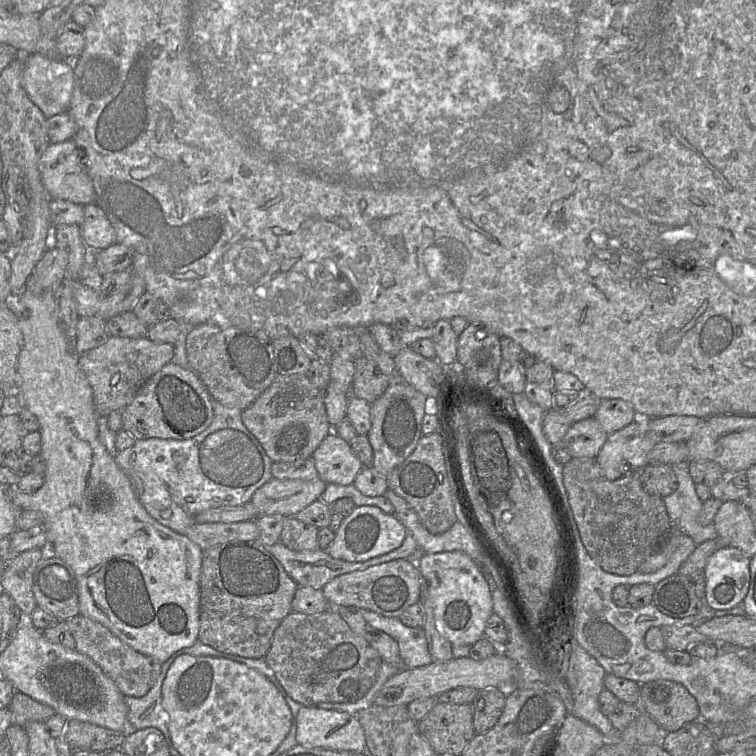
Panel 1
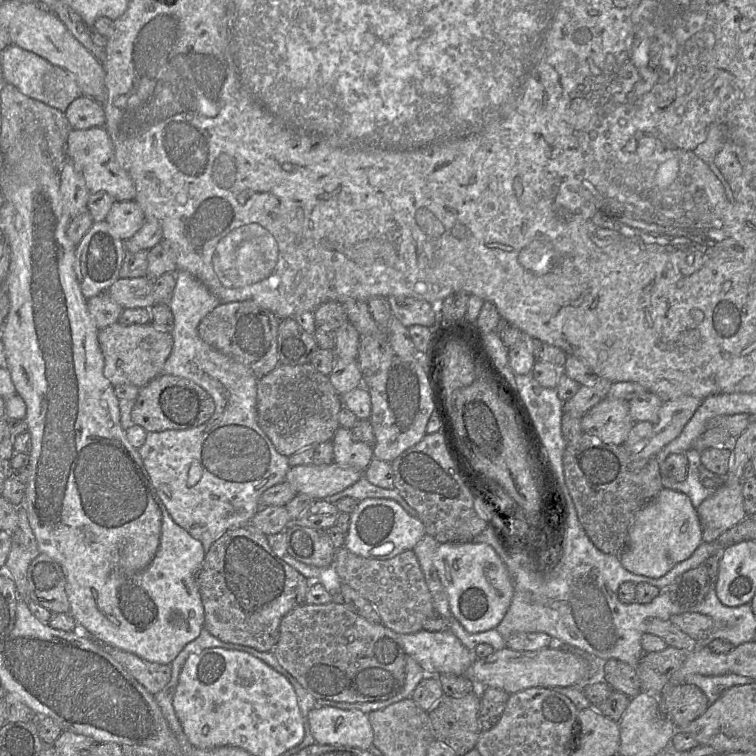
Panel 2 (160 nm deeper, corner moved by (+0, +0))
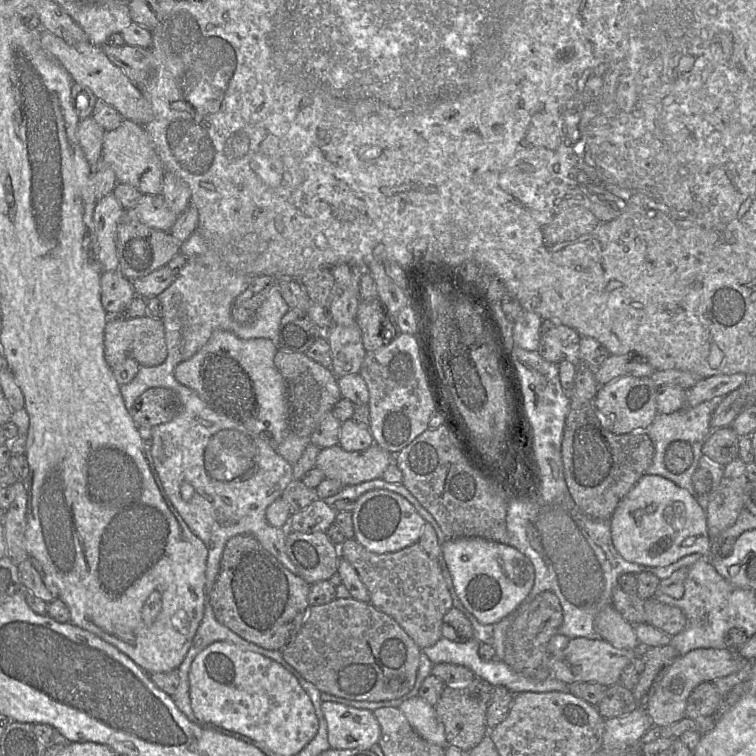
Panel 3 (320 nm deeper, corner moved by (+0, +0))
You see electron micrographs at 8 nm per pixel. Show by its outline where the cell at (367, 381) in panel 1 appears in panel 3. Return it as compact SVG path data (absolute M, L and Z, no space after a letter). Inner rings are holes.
M379 298L359 302L356 323L366 352L374 351L388 344L398 333L397 326L391 322L385 306Z

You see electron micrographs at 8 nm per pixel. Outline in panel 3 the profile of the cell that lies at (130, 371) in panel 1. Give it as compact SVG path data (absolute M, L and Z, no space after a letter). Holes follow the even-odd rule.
M149 315L120 321L107 321L104 328L104 356L107 364L115 369L127 358L134 359L139 366L158 366L167 357L166 340L164 325L162 320L153 318Z

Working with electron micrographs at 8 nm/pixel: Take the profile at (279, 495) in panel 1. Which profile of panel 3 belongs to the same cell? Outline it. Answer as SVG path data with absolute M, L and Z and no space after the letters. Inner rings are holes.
M375 443L365 450L352 452L337 444L320 450L315 467L324 472L325 479L336 479L344 486L351 486L382 478L396 455Z

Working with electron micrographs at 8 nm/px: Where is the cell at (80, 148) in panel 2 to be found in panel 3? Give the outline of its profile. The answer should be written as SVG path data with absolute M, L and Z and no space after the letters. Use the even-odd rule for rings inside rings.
M123 120L116 129L105 131L101 159L113 169L118 183L133 186L143 195L162 193L165 169L143 125Z

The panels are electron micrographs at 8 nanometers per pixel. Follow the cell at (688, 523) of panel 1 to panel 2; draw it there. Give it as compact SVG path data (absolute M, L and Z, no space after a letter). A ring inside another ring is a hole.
M691 448L684 454L688 460L688 471L684 482L675 482L669 478L662 476L662 469L660 467L661 481L664 488L675 490L687 495L692 505L697 509L699 505L711 496L716 489L704 488L699 480L699 467L701 465L700 453L698 450Z

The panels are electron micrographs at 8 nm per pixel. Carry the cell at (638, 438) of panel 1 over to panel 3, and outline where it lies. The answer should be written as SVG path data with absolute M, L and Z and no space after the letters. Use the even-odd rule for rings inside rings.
M744 373L730 375L714 375L700 379L694 386L686 389L685 407L695 407L705 401L722 399L746 382Z

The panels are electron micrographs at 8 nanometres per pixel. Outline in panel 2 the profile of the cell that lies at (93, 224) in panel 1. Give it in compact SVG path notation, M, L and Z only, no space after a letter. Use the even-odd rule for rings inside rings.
M134 200L116 201L105 220L123 240L131 238L144 224L145 214Z

